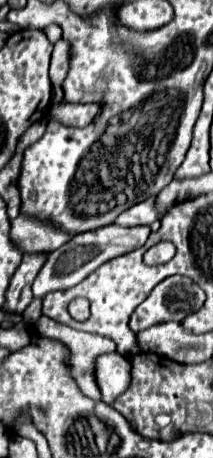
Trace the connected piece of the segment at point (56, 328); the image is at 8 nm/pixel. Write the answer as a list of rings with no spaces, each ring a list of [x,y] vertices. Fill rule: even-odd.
[[[40,317],[36,321],[36,329],[38,329],[40,337],[60,341],[70,351],[68,371],[70,371],[72,379],[76,381],[76,385],[84,397],[88,397],[92,401],[100,401],[100,391],[96,387],[92,365],[98,355],[115,351],[116,344],[108,337],[76,331],[72,327],[52,321],[50,317]]]

